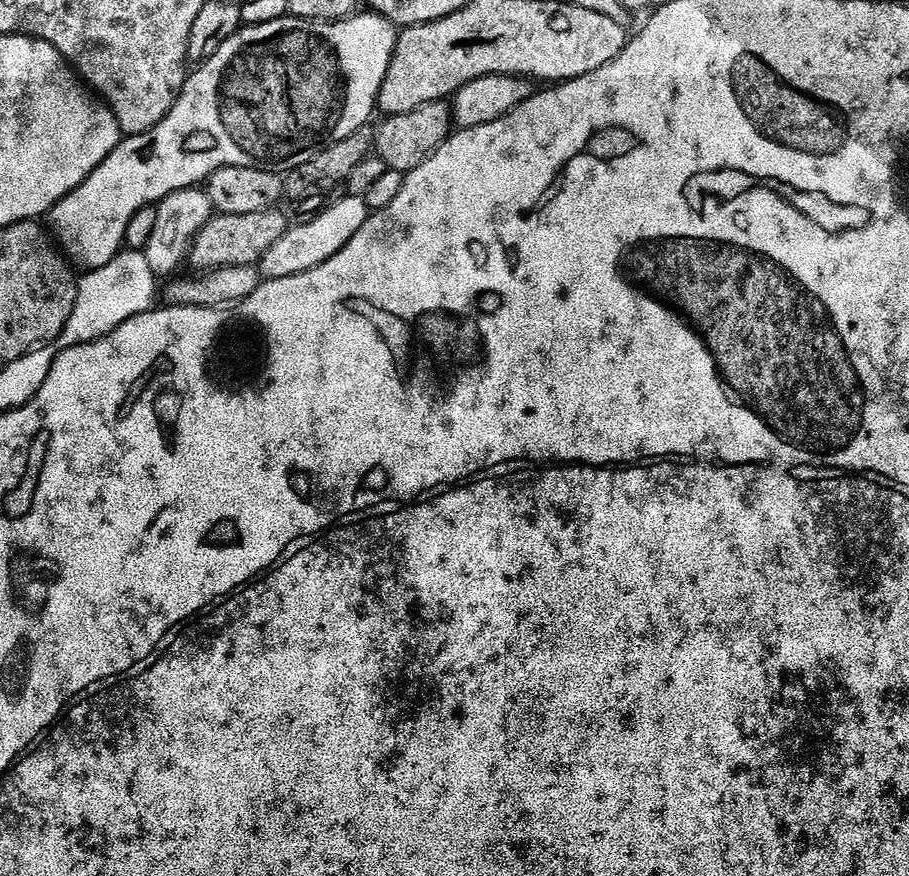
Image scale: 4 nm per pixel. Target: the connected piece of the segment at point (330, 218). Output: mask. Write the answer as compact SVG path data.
M347 194L341 196L341 200L337 204L329 203L323 211L317 212L303 223L291 225L288 232L282 234L282 238L278 238L278 242L274 242L274 246L270 246L270 250L266 250L266 254L262 254L258 267L264 280L290 278L298 274L306 274L306 270L314 270L314 266L322 266L322 262L334 258L334 254L338 254L338 250L342 250L346 246L346 242L350 242L350 238L354 238L354 234L358 234L358 230L362 230L362 226L368 221L370 215L370 209L364 201L364 197Z

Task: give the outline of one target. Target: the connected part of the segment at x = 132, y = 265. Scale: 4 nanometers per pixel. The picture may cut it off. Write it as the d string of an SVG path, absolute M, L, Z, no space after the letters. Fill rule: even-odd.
M122 250L113 260L106 262L106 266L85 271L83 275L78 280L76 301L70 320L54 342L57 349L73 348L79 344L100 340L118 326L122 326L122 322L143 312L153 311L157 303L155 300L158 277L154 270L150 270L143 251Z

